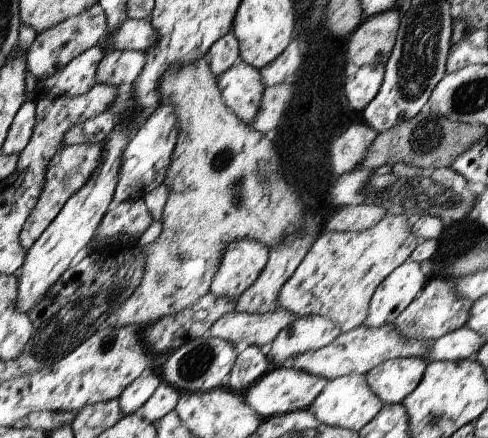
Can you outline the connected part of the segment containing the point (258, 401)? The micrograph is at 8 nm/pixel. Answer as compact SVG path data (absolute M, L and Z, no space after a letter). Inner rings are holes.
M271 366L266 374L242 393L242 400L264 420L276 415L310 408L314 399L324 390L328 380L322 376L308 374L302 369Z

